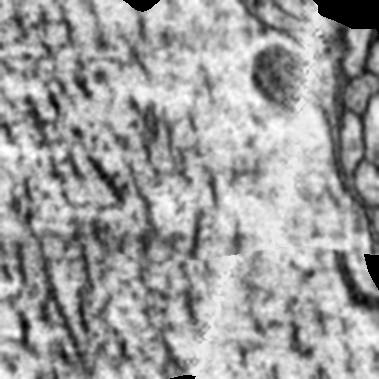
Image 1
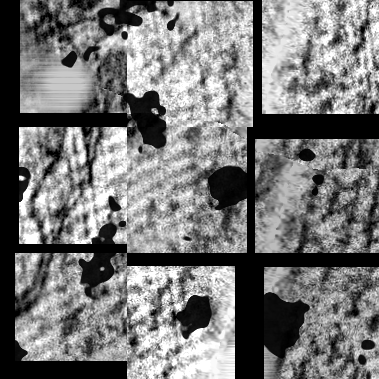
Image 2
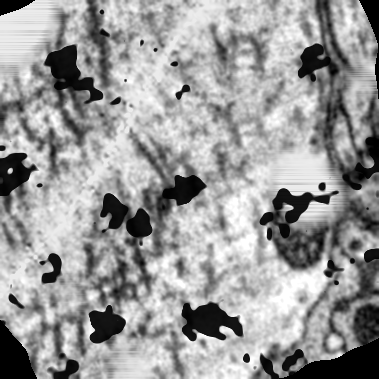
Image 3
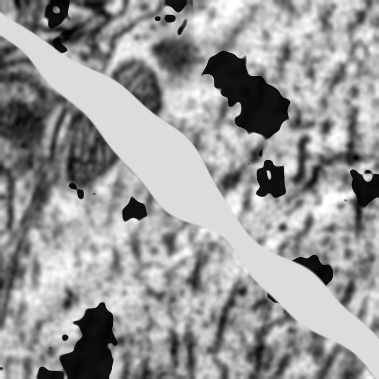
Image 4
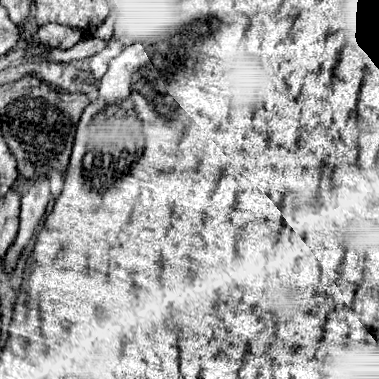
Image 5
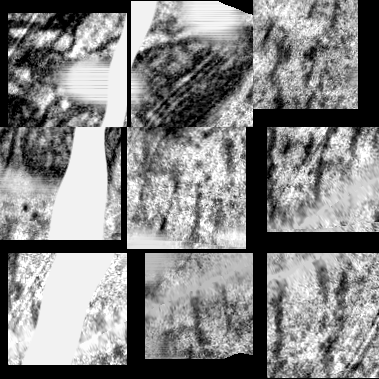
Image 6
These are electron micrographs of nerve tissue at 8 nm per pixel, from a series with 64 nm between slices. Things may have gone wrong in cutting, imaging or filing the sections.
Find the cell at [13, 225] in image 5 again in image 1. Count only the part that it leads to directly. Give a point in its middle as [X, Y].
[370, 183]

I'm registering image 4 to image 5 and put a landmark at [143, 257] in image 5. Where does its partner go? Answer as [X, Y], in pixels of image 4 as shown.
[123, 262]

